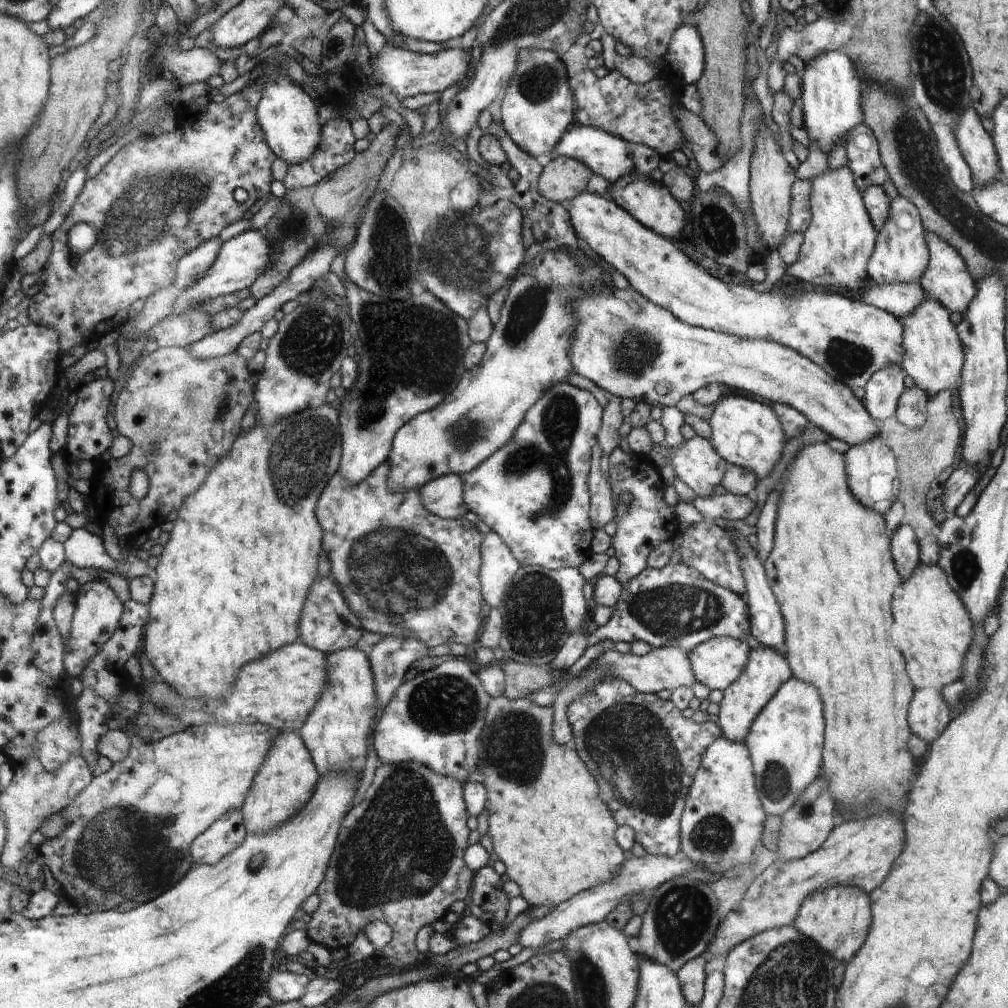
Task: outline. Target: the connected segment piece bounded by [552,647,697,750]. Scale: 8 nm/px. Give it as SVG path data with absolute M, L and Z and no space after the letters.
M662 647L650 649L650 652L645 655L634 655L632 653L623 654L616 649L606 650L604 654L600 654L598 658L594 659L589 665L583 668L583 671L570 678L568 682L562 684L560 692L558 694L552 694L555 696L554 704L552 704L554 712L554 735L557 743L560 746L568 746L575 750L575 735L572 730L571 721L568 718L568 708L574 703L574 700L578 700L582 694L590 692L594 688L594 684L598 684L598 680L602 680L606 674L614 674L616 678L622 678L626 680L630 686L635 687L636 690L642 693L654 693L656 694L660 690L675 690L678 686L692 686L696 684L695 671L692 670L692 664L690 658L687 656L687 652L684 652L680 648L676 647Z

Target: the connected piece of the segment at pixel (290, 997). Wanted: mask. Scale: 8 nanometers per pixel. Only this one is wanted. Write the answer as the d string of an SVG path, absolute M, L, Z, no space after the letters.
M290 971L276 972L268 976L268 994L274 1001L297 1001L306 994L310 980L306 975L297 975Z

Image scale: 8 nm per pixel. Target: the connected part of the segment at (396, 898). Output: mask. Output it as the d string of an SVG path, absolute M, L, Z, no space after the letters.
M418 762L382 763L375 772L364 800L356 804L356 810L348 814L348 822L344 822L344 834L340 834L340 846L336 846L336 858L332 858L332 870L328 870L328 882L320 886L318 908L306 919L306 934L311 942L333 951L352 946L368 922L384 921L396 938L396 970L400 970L410 967L418 958L415 940L420 928L442 920L452 902L466 900L468 896L475 878L462 860L470 830L466 826L469 814L466 814L464 785L456 778L436 774Z

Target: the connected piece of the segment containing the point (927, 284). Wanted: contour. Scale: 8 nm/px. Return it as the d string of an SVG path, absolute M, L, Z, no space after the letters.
M928 232L927 242L928 250L931 250L931 265L920 278L919 284L932 298L947 306L948 310L958 312L961 315L966 314L968 306L972 304L972 300L976 298L976 293L979 292L979 287L976 286L977 281L968 273L963 255L955 247L950 246L948 242L944 242L940 236L931 232Z

